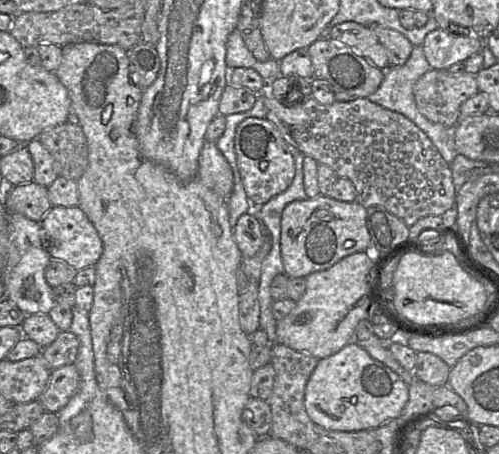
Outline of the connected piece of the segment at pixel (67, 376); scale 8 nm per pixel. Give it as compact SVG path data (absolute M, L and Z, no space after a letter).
M74 364L52 370L38 400L46 412L59 412L78 390L80 376Z

